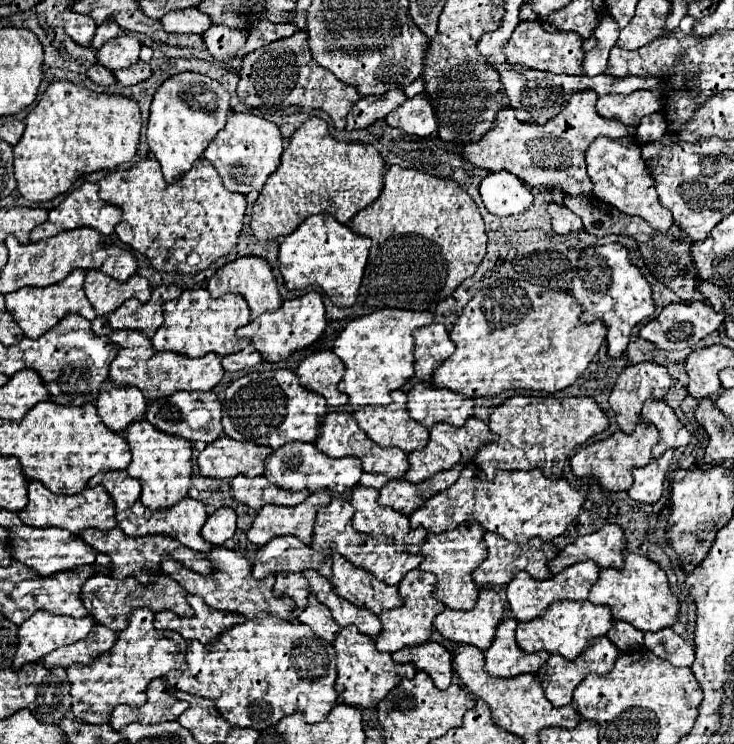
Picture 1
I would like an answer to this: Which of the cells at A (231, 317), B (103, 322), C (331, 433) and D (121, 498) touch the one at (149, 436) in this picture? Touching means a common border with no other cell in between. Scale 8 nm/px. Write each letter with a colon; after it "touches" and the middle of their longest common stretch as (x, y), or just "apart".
A: apart
B: apart
C: apart
D: touches (138, 480)

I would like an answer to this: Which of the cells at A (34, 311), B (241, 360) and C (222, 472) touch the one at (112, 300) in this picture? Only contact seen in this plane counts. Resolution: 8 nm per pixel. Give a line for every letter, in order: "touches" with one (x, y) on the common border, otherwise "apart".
A: touches (86, 296)
B: apart
C: apart

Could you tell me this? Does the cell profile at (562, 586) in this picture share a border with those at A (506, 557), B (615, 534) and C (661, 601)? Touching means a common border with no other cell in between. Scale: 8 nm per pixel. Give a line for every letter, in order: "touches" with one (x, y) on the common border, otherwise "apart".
A: touches (529, 575)
B: touches (576, 563)
C: touches (594, 583)

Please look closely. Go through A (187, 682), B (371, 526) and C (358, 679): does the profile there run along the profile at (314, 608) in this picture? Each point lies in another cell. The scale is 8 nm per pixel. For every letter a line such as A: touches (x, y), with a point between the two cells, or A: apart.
A: touches (314, 632)
B: apart
C: touches (335, 635)

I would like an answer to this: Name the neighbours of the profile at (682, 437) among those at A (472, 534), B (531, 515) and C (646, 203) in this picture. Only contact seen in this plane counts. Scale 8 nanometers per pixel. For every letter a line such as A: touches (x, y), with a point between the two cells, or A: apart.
A: apart
B: apart
C: apart

